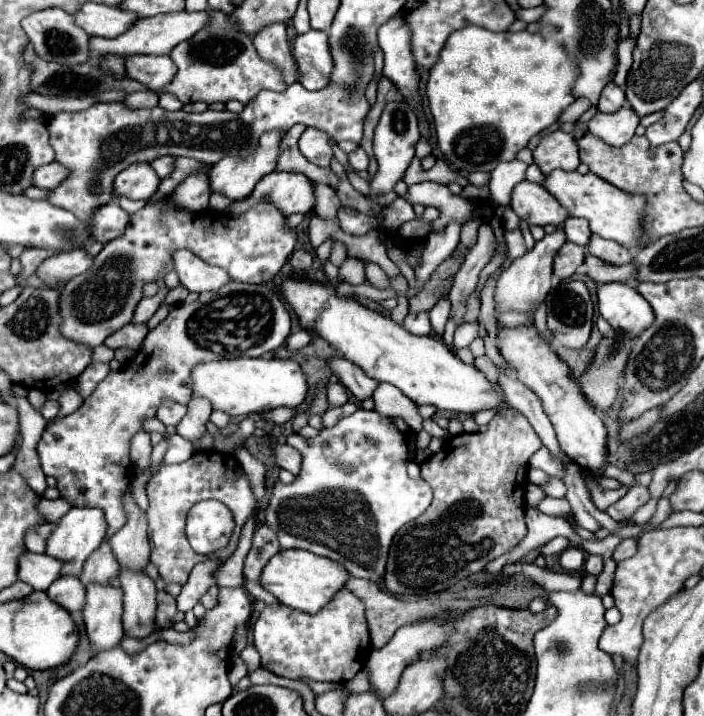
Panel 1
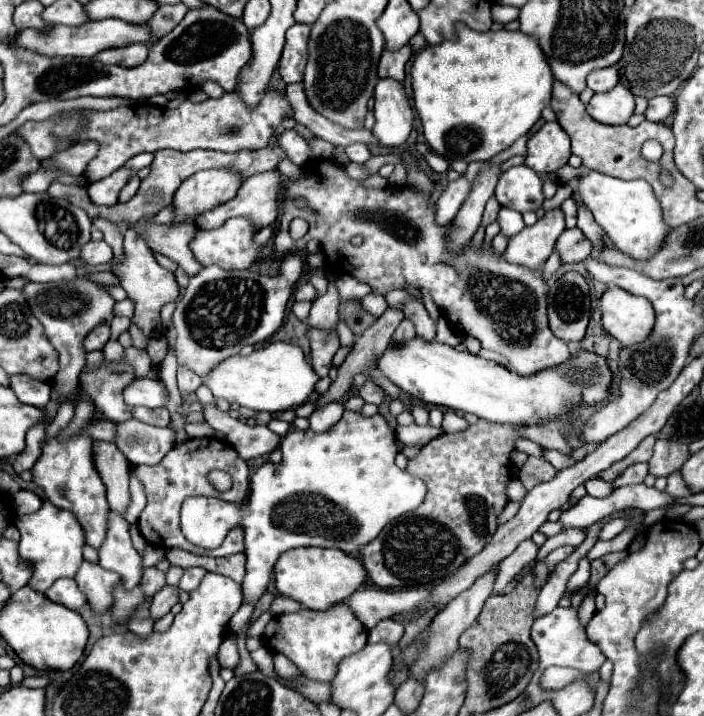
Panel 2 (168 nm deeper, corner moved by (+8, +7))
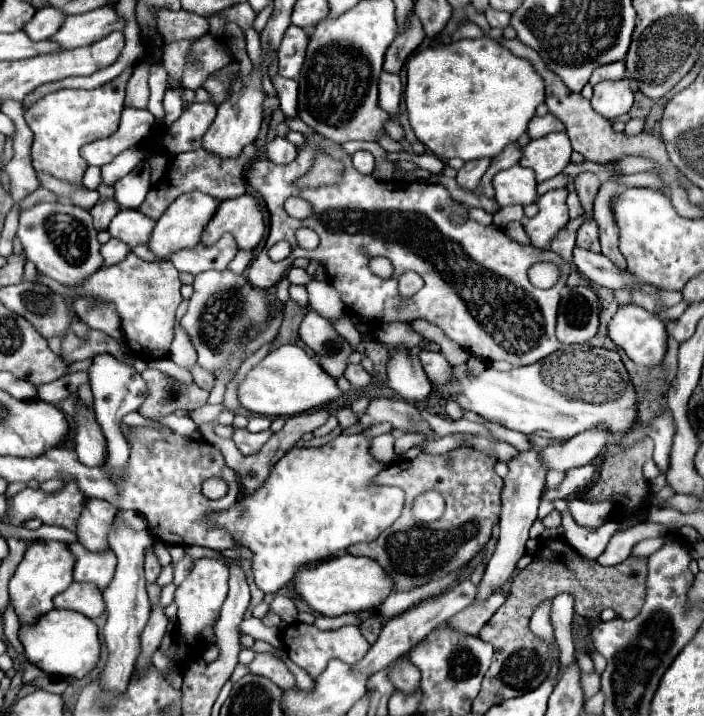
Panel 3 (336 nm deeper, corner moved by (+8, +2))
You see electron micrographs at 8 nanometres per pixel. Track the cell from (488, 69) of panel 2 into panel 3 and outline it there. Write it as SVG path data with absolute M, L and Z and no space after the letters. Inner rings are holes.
M488 36L478 40L458 40L436 48L420 48L408 60L408 82L404 102L410 126L416 138L428 146L438 158L476 160L484 156L498 156L506 144L516 142L528 128L536 106L544 102L544 82L534 72L532 64L514 56L504 46Z

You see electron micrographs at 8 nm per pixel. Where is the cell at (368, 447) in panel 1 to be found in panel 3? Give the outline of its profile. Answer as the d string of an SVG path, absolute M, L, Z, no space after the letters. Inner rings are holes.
M352 434L336 436L320 448L292 448L270 472L268 480L252 496L240 498L228 512L212 514L210 520L226 528L242 546L254 552L252 572L256 586L264 594L274 594L286 584L290 584L300 568L342 554L348 546L358 542L376 540L392 522L400 516L404 508L404 492L396 486L374 486L370 480L384 468L376 462L368 450L370 440Z

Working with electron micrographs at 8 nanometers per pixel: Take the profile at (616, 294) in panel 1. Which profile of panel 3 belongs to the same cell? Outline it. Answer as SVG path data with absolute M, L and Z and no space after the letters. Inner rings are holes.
M636 304L620 306L608 324L608 332L610 332L610 338L616 342L616 346L622 348L628 354L628 358L634 360L638 366L656 368L656 364L662 364L664 354L668 350L668 332L664 322L656 314Z

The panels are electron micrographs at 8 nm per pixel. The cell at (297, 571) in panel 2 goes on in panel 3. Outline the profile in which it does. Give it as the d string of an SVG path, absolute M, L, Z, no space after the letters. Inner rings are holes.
M350 554L328 558L306 566L294 580L300 596L310 604L314 612L324 616L358 614L378 608L392 594L392 578L372 558L356 558Z

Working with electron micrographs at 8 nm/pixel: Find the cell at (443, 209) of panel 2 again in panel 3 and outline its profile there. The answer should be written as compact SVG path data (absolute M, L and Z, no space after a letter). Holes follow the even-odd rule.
M480 158L480 160L466 162L456 176L458 184L466 190L474 190L480 184L480 178L484 176L484 172L488 170L488 164L490 164L490 158Z

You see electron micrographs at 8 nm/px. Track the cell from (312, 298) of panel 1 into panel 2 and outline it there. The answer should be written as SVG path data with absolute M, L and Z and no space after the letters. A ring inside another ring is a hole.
M414 337L404 343L390 343L388 351L380 355L376 369L404 393L420 399L422 403L474 413L492 423L524 425L538 425L544 419L552 421L584 401L604 401L612 381L606 359L588 351L582 351L560 367L540 371L532 377L520 377L494 361L486 361L468 351L458 351L450 345L426 341L422 337Z

